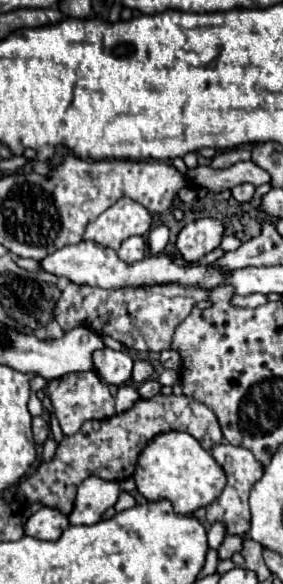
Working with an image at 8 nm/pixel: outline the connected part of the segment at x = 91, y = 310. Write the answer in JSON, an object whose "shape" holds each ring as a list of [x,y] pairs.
{"shape":[[[67,284],[65,290],[61,292],[59,300],[55,302],[53,318],[59,322],[63,330],[75,328],[75,326],[85,326],[93,328],[93,332],[101,336],[111,336],[113,340],[121,342],[123,346],[131,350],[141,350],[141,352],[163,352],[171,348],[173,342],[173,332],[181,320],[193,312],[193,308],[209,308],[211,300],[211,288],[201,288],[199,284],[151,284],[151,286],[125,286],[125,288],[97,288],[97,286],[77,286],[77,284]]]}

